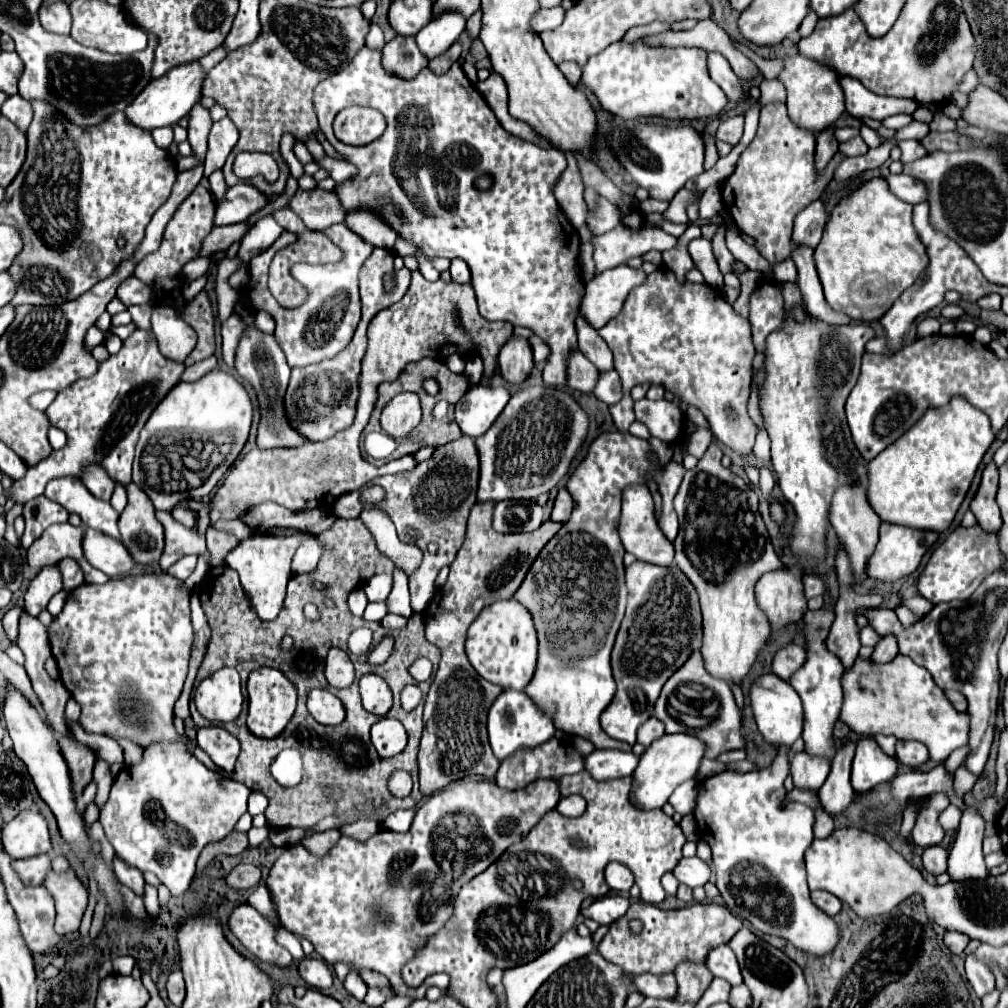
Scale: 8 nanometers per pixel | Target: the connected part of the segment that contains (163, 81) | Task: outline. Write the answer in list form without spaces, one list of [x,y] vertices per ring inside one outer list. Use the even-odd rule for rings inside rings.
[[[191,61],[187,65],[179,65],[179,67],[171,69],[171,73],[165,73],[163,77],[153,79],[139,93],[139,97],[129,105],[129,109],[125,109],[127,121],[131,125],[137,125],[139,129],[147,129],[147,131],[153,131],[157,127],[175,125],[199,101],[199,97],[201,97],[201,81],[203,79],[205,79],[205,73],[201,71],[201,65],[197,61]]]

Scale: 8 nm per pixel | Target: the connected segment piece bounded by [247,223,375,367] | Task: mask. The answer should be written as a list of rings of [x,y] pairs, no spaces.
[[[343,223],[333,225],[329,229],[325,229],[325,235],[329,235],[333,239],[333,243],[337,243],[343,251],[345,257],[339,263],[327,263],[327,265],[309,265],[309,263],[297,263],[293,267],[293,277],[307,289],[309,297],[303,305],[295,307],[295,309],[285,309],[277,303],[277,299],[271,295],[269,287],[267,287],[267,273],[269,273],[269,263],[273,259],[273,255],[291,245],[297,235],[283,231],[281,237],[261,255],[251,259],[249,271],[251,271],[251,283],[249,283],[249,291],[247,291],[247,303],[259,311],[265,309],[275,317],[277,329],[275,329],[275,337],[279,341],[279,345],[285,351],[287,363],[291,367],[305,367],[311,363],[319,363],[323,359],[335,357],[341,349],[345,349],[357,329],[359,317],[361,317],[361,301],[359,301],[359,269],[363,265],[363,261],[373,253],[375,245],[369,245],[367,241],[361,241],[361,237],[357,237],[351,229],[347,229]]]

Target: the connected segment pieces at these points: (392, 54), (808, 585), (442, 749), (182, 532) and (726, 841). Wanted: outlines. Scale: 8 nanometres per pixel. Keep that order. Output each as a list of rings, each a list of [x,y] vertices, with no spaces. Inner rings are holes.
[[[397,35],[393,41],[385,43],[381,65],[385,65],[385,69],[389,69],[391,73],[397,73],[397,77],[409,79],[415,77],[423,67],[427,67],[427,59],[417,49],[413,37]]]
[[[805,575],[805,577],[803,577],[803,583],[805,583],[805,597],[807,597],[807,599],[811,599],[811,597],[817,597],[817,595],[825,597],[827,589],[825,589],[825,585],[823,585],[823,581],[821,581],[819,577]]]
[[[475,503],[469,515],[465,541],[455,561],[449,567],[447,583],[437,589],[435,597],[425,609],[427,641],[441,649],[439,669],[429,687],[423,713],[423,737],[419,747],[419,789],[423,797],[443,789],[445,785],[467,777],[483,775],[493,779],[499,769],[499,759],[493,755],[487,739],[487,713],[493,701],[501,695],[501,687],[485,681],[469,663],[465,655],[465,637],[469,625],[479,611],[495,601],[509,599],[525,579],[533,559],[545,543],[561,529],[561,523],[545,521],[533,533],[501,535],[491,527],[495,503]]]
[[[157,511],[155,513],[159,523],[165,529],[165,549],[161,555],[161,569],[167,571],[175,561],[179,561],[185,555],[205,555],[209,561],[209,551],[205,545],[205,539],[197,533],[197,529],[189,529],[183,527],[181,523],[177,523],[169,511]]]
[[[781,745],[775,761],[767,769],[759,769],[759,771],[751,771],[751,773],[723,771],[719,775],[703,779],[697,789],[697,807],[695,807],[693,815],[695,815],[697,827],[701,825],[701,829],[703,829],[703,831],[699,831],[701,839],[707,841],[713,851],[713,865],[715,865],[715,873],[717,873],[715,885],[717,885],[725,905],[729,907],[729,911],[733,915],[749,921],[761,933],[783,937],[785,941],[795,945],[799,951],[823,957],[823,955],[833,953],[833,949],[837,947],[837,943],[841,939],[841,931],[839,931],[837,923],[827,913],[823,913],[819,907],[815,907],[813,901],[809,899],[803,855],[813,841],[813,815],[815,813],[807,805],[801,805],[801,803],[789,803],[787,807],[781,807],[781,799],[785,797],[783,781],[789,775],[789,753],[791,753],[791,745]],[[743,861],[765,867],[765,871],[773,877],[773,899],[739,895],[737,885],[731,883],[731,873]]]

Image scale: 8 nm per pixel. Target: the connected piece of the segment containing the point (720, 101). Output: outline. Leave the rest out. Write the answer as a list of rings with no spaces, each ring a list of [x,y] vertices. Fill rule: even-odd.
[[[617,41],[603,53],[589,57],[577,85],[593,93],[603,111],[621,119],[709,119],[727,105],[725,93],[709,77],[707,51],[697,47],[645,47],[641,41]]]

